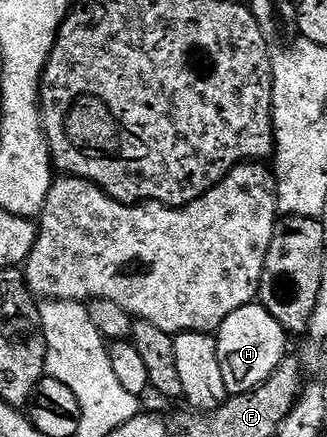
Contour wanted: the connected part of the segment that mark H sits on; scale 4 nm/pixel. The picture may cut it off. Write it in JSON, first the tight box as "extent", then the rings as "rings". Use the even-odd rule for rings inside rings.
{"extent":[216,303,288,394],"rings":[[[251,303],[232,311],[228,319],[216,330],[220,375],[224,375],[227,394],[250,393],[260,383],[264,383],[276,371],[276,367],[288,356],[286,341],[288,335],[284,327],[264,308],[261,303]]]}

